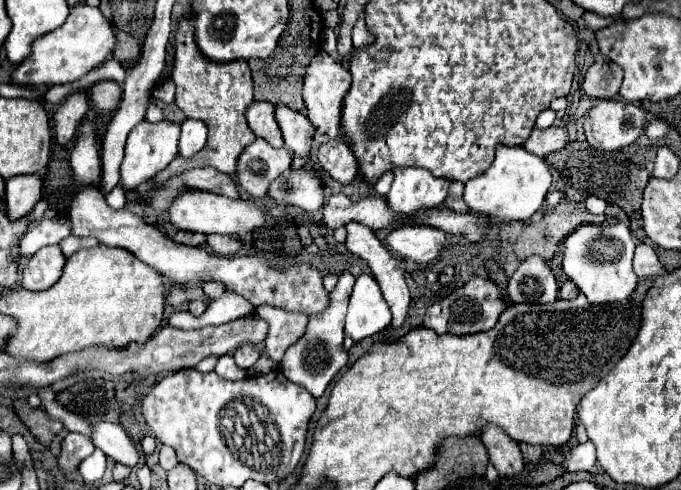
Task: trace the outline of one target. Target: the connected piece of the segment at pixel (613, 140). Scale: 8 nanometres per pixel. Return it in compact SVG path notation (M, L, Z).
M620 98L600 100L584 122L586 140L596 150L620 150L634 144L646 130L646 114Z

